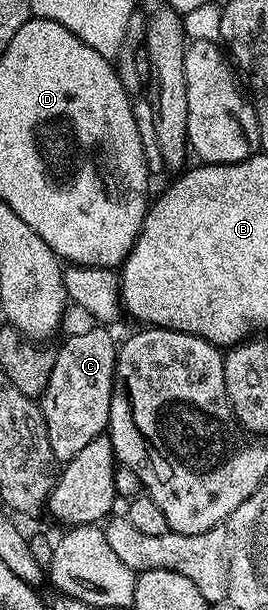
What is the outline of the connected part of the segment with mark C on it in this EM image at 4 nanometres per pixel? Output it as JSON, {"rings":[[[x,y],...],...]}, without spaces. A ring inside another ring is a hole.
{"rings":[[[102,326],[92,328],[92,331],[69,336],[63,348],[60,346],[56,350],[53,373],[41,396],[45,425],[49,429],[49,445],[53,445],[53,453],[59,461],[77,457],[77,453],[81,453],[89,441],[108,430],[111,422],[117,339]]]}

